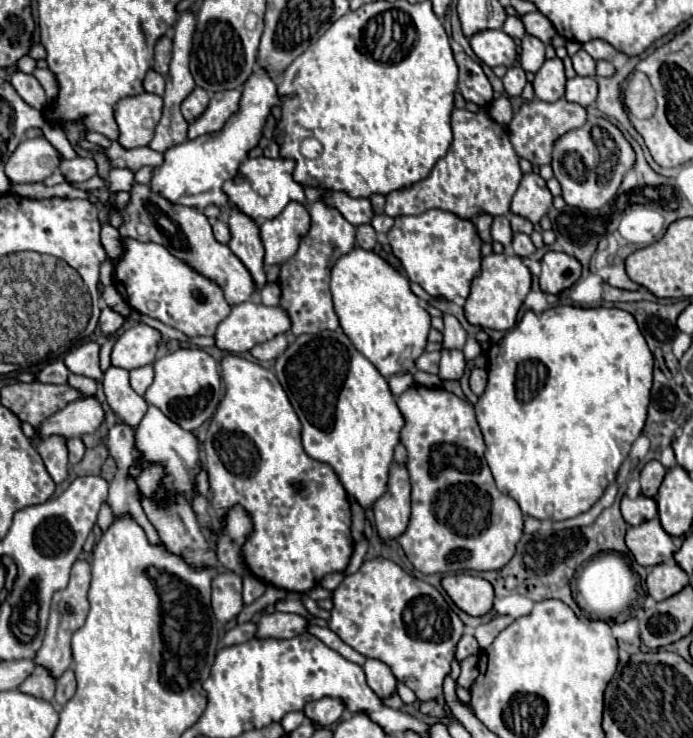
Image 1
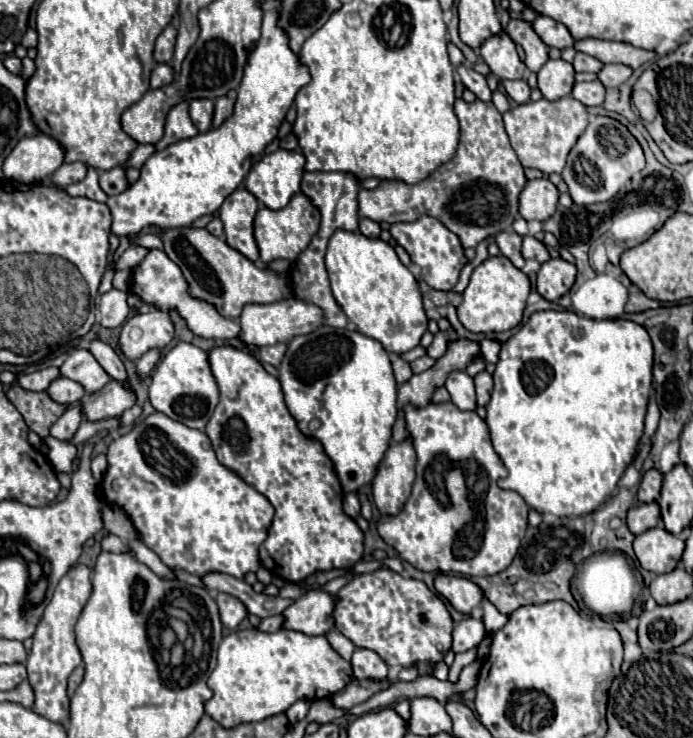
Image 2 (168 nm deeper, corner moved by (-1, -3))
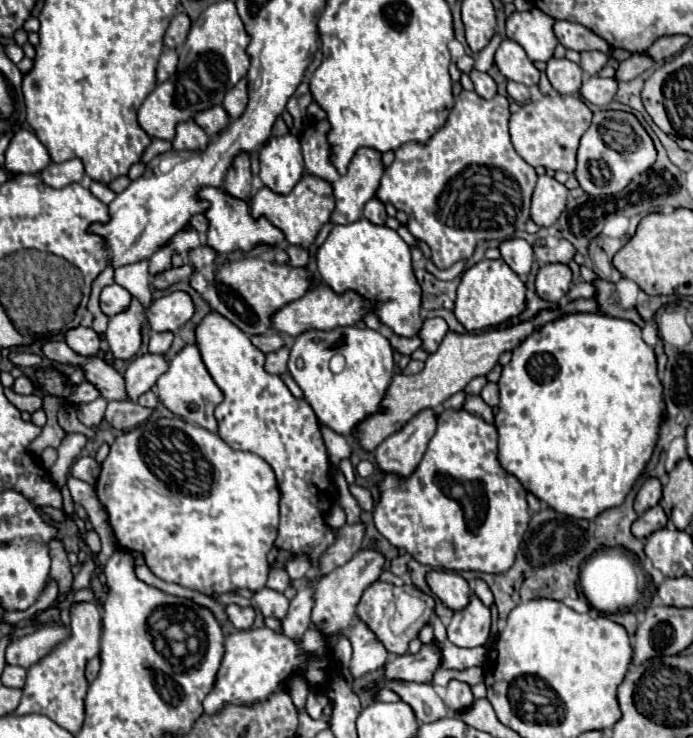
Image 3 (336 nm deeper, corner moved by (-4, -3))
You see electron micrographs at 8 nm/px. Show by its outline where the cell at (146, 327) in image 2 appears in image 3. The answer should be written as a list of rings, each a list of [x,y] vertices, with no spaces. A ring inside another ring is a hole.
[[[173,291],[153,301],[147,311],[151,329],[155,331],[177,331],[193,317],[193,299],[185,291]]]

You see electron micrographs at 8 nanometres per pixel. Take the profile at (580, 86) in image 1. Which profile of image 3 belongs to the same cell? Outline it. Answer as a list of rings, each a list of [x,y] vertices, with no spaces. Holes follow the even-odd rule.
[[[593,75],[593,77],[587,77],[583,81],[583,87],[581,87],[581,95],[589,103],[599,105],[599,107],[611,103],[613,97],[615,97],[615,93],[617,93],[617,79],[615,77],[603,79],[603,77]]]

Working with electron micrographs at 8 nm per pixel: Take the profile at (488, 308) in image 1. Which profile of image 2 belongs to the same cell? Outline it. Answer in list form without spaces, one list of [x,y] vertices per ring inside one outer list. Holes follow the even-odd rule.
[[[504,255],[488,257],[482,265],[478,265],[472,271],[470,283],[458,307],[458,319],[472,333],[502,333],[514,329],[522,321],[528,293],[530,293],[528,275],[514,267],[510,259],[506,259]]]

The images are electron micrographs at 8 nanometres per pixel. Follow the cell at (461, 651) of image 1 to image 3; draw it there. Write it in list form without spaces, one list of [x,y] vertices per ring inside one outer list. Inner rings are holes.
[[[473,593],[467,607],[455,611],[447,627],[449,641],[459,647],[479,647],[489,641],[491,635],[491,615],[489,607]]]

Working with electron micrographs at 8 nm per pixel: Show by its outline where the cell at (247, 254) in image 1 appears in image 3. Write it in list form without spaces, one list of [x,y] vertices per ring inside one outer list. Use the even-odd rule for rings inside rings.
[[[239,153],[227,175],[225,175],[225,191],[231,193],[237,199],[249,199],[251,195],[251,165],[249,165],[249,153]]]

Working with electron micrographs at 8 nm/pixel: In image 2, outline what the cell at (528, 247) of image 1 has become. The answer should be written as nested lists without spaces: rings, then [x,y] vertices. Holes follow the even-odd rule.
[[[526,235],[522,239],[522,257],[524,259],[536,259],[538,263],[544,263],[544,261],[550,259],[544,243],[538,241],[538,239],[534,239],[534,237],[530,237],[530,235]]]

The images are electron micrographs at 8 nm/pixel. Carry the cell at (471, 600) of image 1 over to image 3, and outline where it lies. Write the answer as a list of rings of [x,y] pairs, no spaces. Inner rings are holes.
[[[429,571],[425,575],[425,581],[429,585],[429,589],[441,599],[441,603],[453,611],[459,611],[461,607],[465,607],[465,603],[469,603],[469,595],[471,589],[467,585],[467,581],[453,571]]]

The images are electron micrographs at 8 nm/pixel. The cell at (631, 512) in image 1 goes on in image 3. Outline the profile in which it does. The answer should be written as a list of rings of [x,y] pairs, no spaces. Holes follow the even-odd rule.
[[[657,505],[657,507],[651,507],[649,511],[645,511],[635,523],[633,523],[633,535],[637,537],[637,539],[647,539],[653,531],[659,531],[659,529],[663,529],[667,525],[667,515],[665,515],[665,511],[663,511],[663,507],[661,505]]]

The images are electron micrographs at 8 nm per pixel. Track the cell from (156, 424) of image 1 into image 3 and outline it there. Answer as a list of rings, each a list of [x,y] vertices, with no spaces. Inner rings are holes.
[[[171,417],[171,419],[157,419],[157,421],[149,421],[139,425],[137,429],[119,435],[111,449],[107,459],[101,463],[101,473],[99,473],[99,481],[95,485],[97,497],[103,505],[103,509],[107,511],[109,517],[109,525],[113,531],[113,537],[117,541],[117,545],[125,551],[137,551],[145,557],[147,567],[153,571],[153,575],[157,575],[159,579],[167,581],[167,583],[177,583],[181,587],[205,593],[205,595],[215,595],[215,593],[231,593],[237,589],[263,589],[267,583],[267,575],[269,575],[269,561],[267,555],[273,549],[273,543],[277,539],[277,525],[279,525],[279,485],[275,479],[273,469],[257,455],[253,453],[245,453],[245,451],[235,451],[231,449],[219,435],[205,431],[203,427],[191,425],[187,421],[183,421],[181,417]]]

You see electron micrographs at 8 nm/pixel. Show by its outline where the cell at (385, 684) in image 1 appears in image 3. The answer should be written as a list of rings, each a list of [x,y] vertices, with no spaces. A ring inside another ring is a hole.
[[[361,619],[347,631],[347,639],[351,641],[353,647],[353,659],[349,665],[353,677],[361,677],[367,671],[375,671],[383,667],[385,661],[389,659],[389,653],[383,647],[383,643]]]

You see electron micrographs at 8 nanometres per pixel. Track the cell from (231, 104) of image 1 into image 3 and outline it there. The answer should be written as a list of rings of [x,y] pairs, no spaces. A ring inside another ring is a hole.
[[[243,77],[227,95],[223,101],[225,111],[229,113],[231,119],[239,119],[247,107],[247,77]]]

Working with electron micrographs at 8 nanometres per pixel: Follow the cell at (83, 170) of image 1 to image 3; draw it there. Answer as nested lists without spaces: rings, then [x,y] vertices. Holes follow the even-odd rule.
[[[69,159],[65,163],[49,163],[39,175],[45,185],[61,189],[69,183],[79,183],[85,177],[85,169],[79,159]]]

